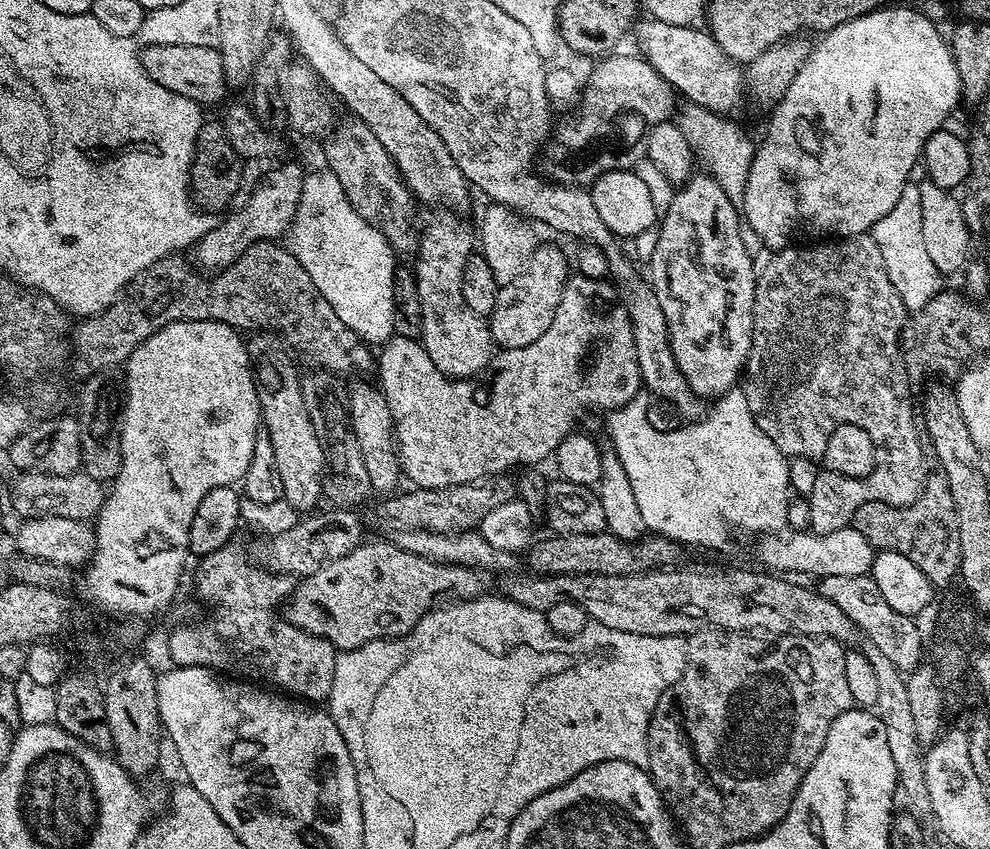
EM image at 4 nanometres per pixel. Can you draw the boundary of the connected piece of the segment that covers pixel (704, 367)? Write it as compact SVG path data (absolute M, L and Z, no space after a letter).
M693 174L693 176L679 185L675 189L669 208L665 210L662 219L658 224L658 244L654 249L654 254L650 261L652 267L652 276L650 275L650 283L654 291L656 291L658 303L662 306L662 313L665 315L666 326L670 334L670 346L674 350L674 362L678 362L678 370L682 370L682 374L686 378L686 382L695 390L696 395L701 398L719 398L731 388L737 387L738 381L741 379L742 373L745 371L748 363L748 355L752 349L752 311L754 310L754 270L752 269L752 257L746 254L746 249L742 246L742 236L739 233L742 223L741 213L738 208L731 204L726 193L715 181L714 177L709 174Z

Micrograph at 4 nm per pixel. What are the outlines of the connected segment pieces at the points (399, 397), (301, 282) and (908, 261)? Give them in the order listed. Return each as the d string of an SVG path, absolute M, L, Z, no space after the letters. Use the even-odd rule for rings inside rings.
M579 274L573 275L570 280L571 287L588 287L588 304L580 296L565 294L558 310L554 314L554 322L550 322L550 330L538 338L538 342L530 342L530 346L525 348L509 348L500 350L493 355L492 363L488 365L486 371L479 377L469 378L467 380L454 380L451 376L444 376L434 362L430 362L430 354L426 354L423 343L420 340L411 340L405 336L393 335L387 344L383 345L378 352L378 372L380 368L380 380L378 386L383 390L386 402L390 406L392 421L396 427L396 446L400 458L400 467L403 475L413 480L416 488L440 488L450 487L455 484L475 484L476 481L482 481L485 478L498 476L507 473L512 468L523 465L535 465L536 456L551 457L562 438L574 431L577 427L576 419L583 412L604 412L611 414L616 408L626 406L635 396L641 395L642 381L640 379L640 367L638 358L630 354L630 323L627 306L623 300L618 298L618 288L616 284L607 279L587 280L586 277Z
M259 240L256 244L250 245L242 256L229 266L229 268L223 268L215 274L201 274L202 276L199 276L199 274L196 273L195 270L192 269L191 266L180 256L183 255L173 254L171 256L164 256L158 262L154 262L154 266L150 266L145 272L143 272L143 274L141 274L141 276L137 276L136 279L128 285L120 299L115 300L105 312L100 312L96 316L89 316L81 319L79 323L77 323L80 325L78 325L77 328L75 325L74 331L70 336L70 348L74 353L74 360L77 360L80 364L85 364L85 366L88 367L88 370L112 370L127 362L130 358L130 354L134 354L134 350L138 346L142 346L142 342L146 342L146 338L150 338L155 332L162 330L166 326L170 326L174 322L178 322L179 320L217 320L218 322L228 324L231 328L237 330L245 330L244 328L252 327L265 328L268 332L281 332L281 334L284 335L285 340L283 343L287 345L289 349L297 348L297 350L300 351L310 363L312 363L312 366L326 372L331 372L333 374L341 374L340 372L368 372L371 368L373 371L373 349L365 344L358 334L354 334L354 330L350 330L346 326L346 322L342 322L342 318L338 318L338 314L334 314L334 306L330 306L330 302L326 302L326 298L322 298L322 294L318 290L318 286L314 286L314 278L310 278L306 266L302 266L302 262L298 262L298 258L294 258L294 254L289 252L283 243L273 242L271 240Z
M909 182L905 186L902 194L898 194L898 202L894 202L890 214L886 214L886 218L878 218L870 235L882 253L882 262L886 262L886 274L890 274L890 282L894 282L894 290L898 290L898 298L903 299L909 313L922 309L945 287L945 277L938 266L934 266L926 251L926 242L922 239L922 194L919 183Z

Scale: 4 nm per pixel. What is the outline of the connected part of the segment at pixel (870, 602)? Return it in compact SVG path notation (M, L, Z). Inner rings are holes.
M871 575L821 576L818 580L818 591L822 598L830 598L830 602L834 602L834 606L838 606L838 610L842 610L842 614L846 614L850 622L854 622L857 630L863 635L865 632L868 635L865 636L867 643L878 646L878 650L882 650L882 654L886 654L886 658L894 662L894 666L901 674L909 674L922 664L926 656L926 644L924 646L924 640L920 637L919 626L906 613L899 612L896 609L899 607L893 601L882 598L882 590L878 590Z

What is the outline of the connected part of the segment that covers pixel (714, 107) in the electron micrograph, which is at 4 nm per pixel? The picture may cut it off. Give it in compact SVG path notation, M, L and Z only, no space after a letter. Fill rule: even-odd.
M640 18L634 24L634 39L639 55L685 101L725 117L738 111L744 100L746 104L744 68L730 59L712 33L703 27L670 26L670 22Z

